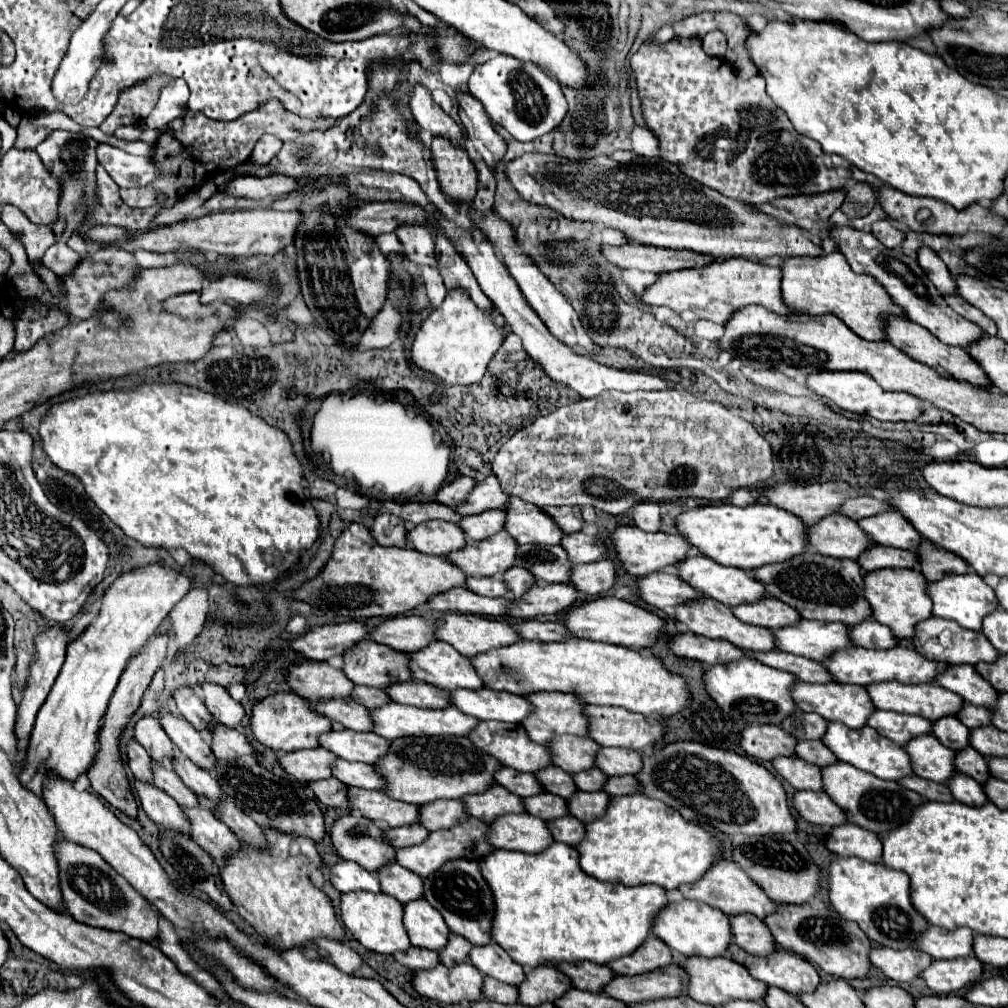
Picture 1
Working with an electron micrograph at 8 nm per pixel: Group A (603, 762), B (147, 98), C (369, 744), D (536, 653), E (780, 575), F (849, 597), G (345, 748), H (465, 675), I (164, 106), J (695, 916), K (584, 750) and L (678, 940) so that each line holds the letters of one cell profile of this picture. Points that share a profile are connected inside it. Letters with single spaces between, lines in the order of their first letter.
A
B
C G
D
E F
H
I
J L
K

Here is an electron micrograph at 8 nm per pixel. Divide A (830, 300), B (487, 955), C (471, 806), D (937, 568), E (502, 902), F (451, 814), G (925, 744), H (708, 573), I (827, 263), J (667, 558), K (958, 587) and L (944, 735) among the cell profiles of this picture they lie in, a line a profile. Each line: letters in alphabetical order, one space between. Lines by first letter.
A I
B
C
D
E
F
G
H
J
K
L

